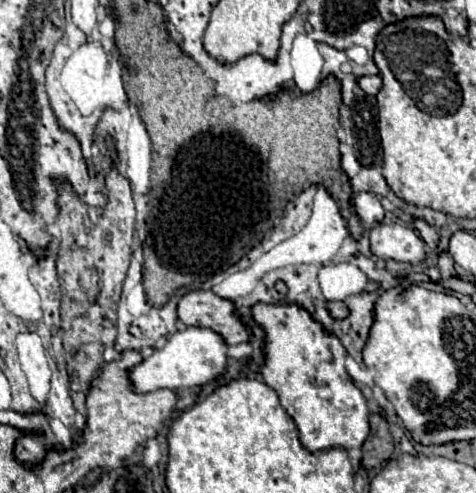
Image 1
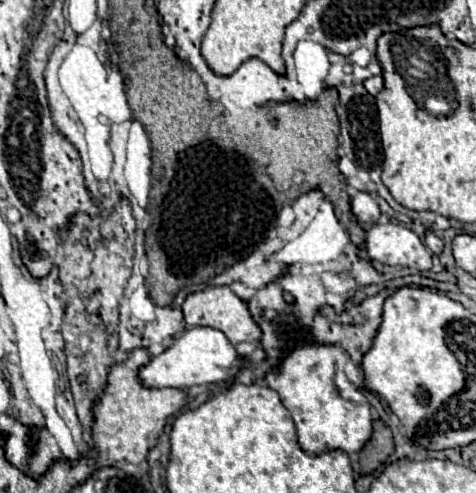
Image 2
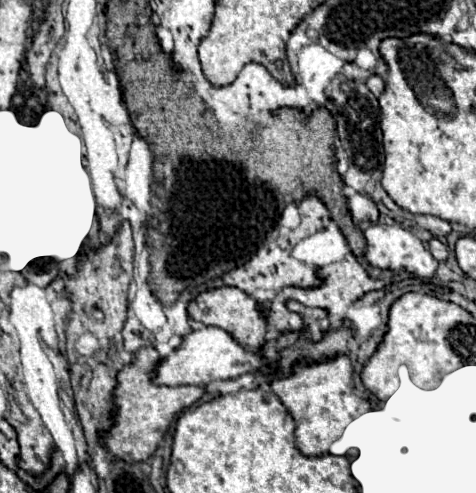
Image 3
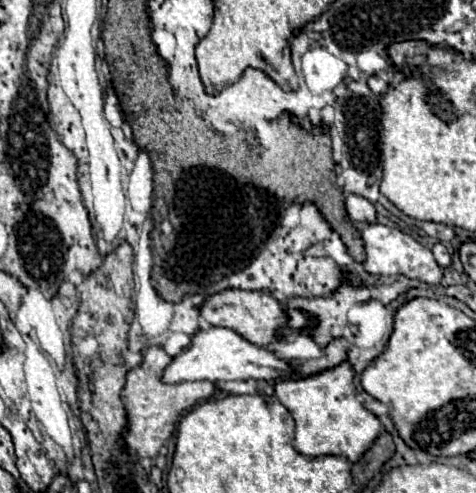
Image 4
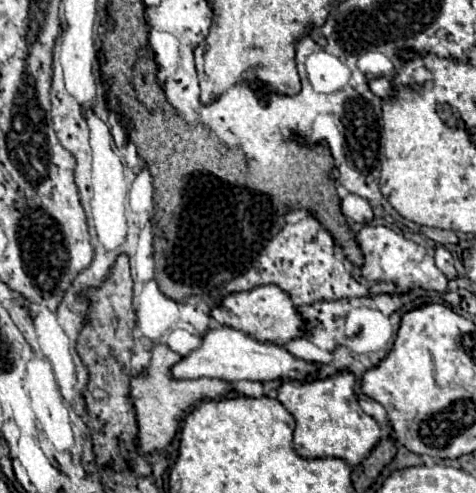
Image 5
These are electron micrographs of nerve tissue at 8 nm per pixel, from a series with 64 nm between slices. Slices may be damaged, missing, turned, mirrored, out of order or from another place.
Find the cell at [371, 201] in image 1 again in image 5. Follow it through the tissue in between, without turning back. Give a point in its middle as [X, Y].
[354, 208]

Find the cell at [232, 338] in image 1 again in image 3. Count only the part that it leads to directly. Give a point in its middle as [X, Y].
[232, 310]

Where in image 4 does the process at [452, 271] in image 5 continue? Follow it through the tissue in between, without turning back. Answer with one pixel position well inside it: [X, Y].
[444, 258]

